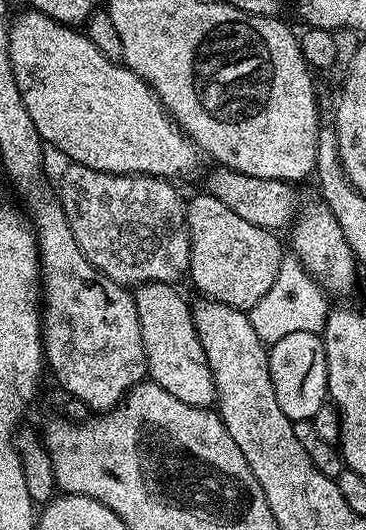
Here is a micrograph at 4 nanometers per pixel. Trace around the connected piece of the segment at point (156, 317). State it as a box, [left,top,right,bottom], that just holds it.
[134,283,216,409]

